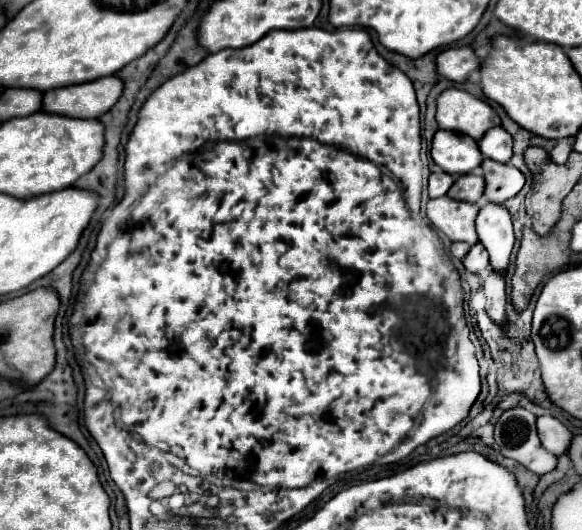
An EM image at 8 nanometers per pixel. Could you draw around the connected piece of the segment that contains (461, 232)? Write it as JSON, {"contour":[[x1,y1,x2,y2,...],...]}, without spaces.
{"contour":[[441,196,427,202,427,218,449,240,475,244,479,240,475,232,475,218,479,208,479,204,459,202,449,196]]}

